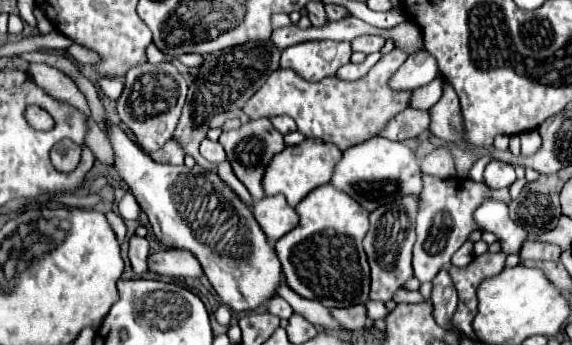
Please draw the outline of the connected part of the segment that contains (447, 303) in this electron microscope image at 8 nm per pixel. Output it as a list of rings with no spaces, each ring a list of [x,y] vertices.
[[[444,268],[442,272],[438,272],[438,276],[434,278],[434,290],[432,290],[432,304],[434,304],[434,320],[442,326],[442,328],[450,328],[450,318],[456,310],[458,304],[458,296],[456,296],[456,288],[450,280],[450,272]]]

